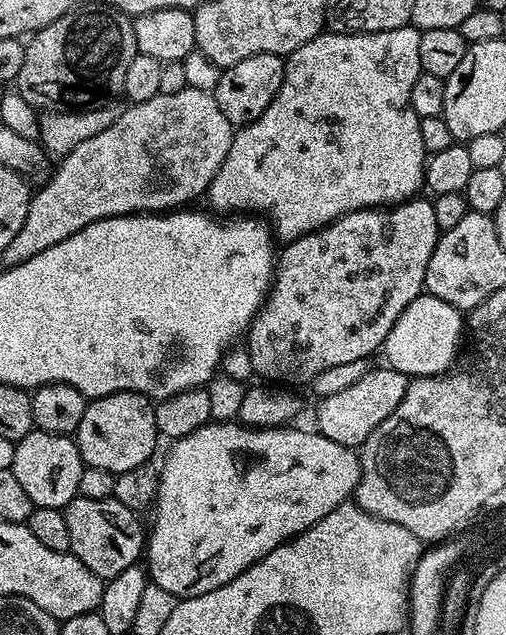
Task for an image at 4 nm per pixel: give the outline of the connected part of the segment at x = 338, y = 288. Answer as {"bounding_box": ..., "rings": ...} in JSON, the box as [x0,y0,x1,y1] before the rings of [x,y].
{"bounding_box":[246,196,441,388],"rings":[[[417,196],[391,208],[343,214],[329,226],[287,243],[278,254],[272,289],[246,332],[248,362],[260,377],[257,379],[296,388],[299,382],[311,383],[328,368],[338,368],[338,364],[371,359],[372,353],[383,347],[386,336],[390,336],[394,320],[406,312],[406,304],[425,293],[426,264],[434,256],[441,233],[431,201]]]}

